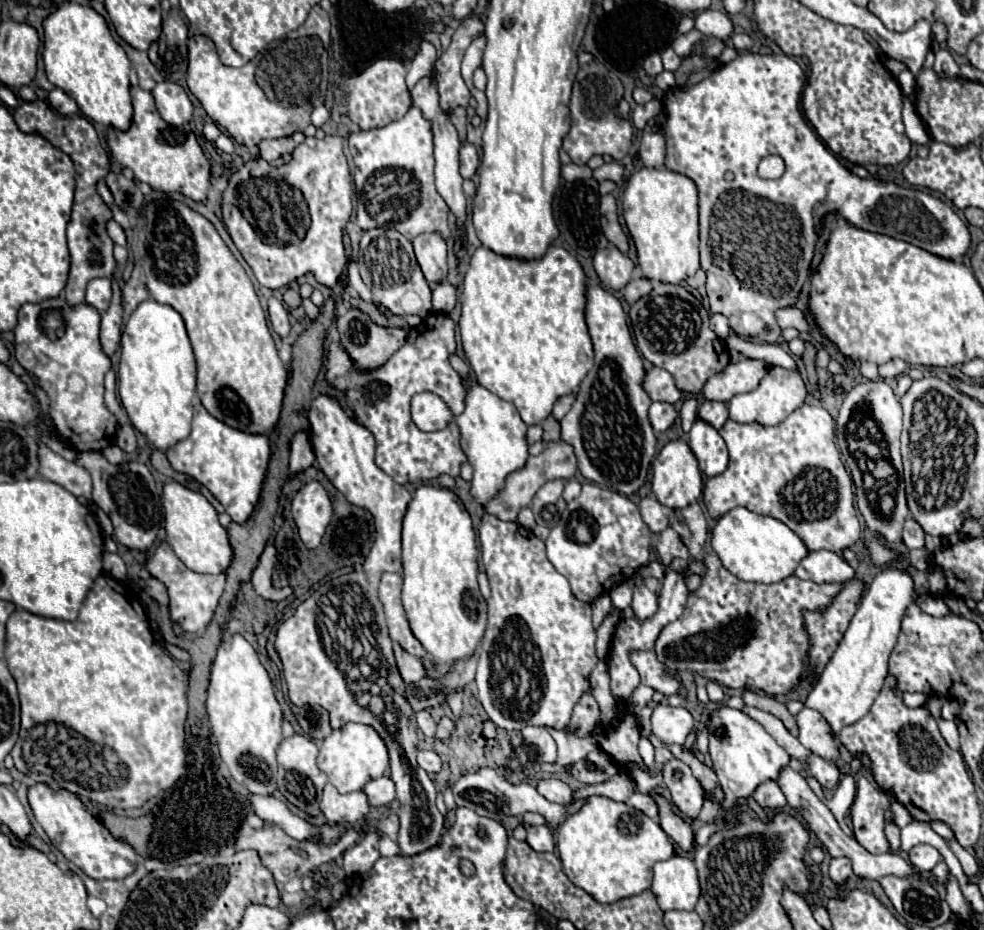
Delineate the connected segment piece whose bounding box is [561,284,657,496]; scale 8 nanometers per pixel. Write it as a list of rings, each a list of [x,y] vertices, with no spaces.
[[[587,284],[585,320],[587,320],[587,328],[589,328],[589,334],[591,334],[591,340],[595,346],[595,366],[593,366],[593,370],[589,370],[589,374],[581,382],[575,404],[561,420],[561,438],[575,448],[577,466],[587,480],[601,484],[603,488],[631,496],[633,492],[637,492],[645,484],[651,460],[657,452],[655,432],[653,432],[649,418],[647,418],[647,410],[651,406],[651,400],[645,394],[645,390],[641,388],[641,382],[645,376],[643,360],[633,344],[623,306],[611,292],[603,290],[601,286]]]

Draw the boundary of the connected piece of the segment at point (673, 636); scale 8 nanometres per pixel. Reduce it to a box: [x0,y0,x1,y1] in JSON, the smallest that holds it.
[655,552,843,696]

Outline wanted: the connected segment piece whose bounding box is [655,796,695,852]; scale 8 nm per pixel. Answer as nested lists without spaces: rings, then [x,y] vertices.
[[[655,796],[657,804],[659,804],[659,822],[661,828],[665,830],[665,834],[683,850],[683,852],[691,852],[695,850],[695,838],[693,838],[693,830],[691,826],[675,814],[673,806],[663,798],[663,796]]]

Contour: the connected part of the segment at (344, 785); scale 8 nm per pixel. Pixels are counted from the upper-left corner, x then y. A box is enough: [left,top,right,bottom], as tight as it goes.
[317,724,389,792]

